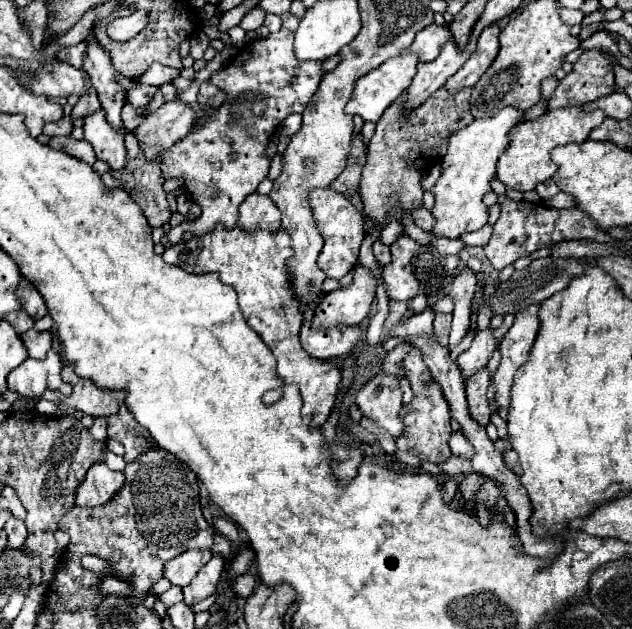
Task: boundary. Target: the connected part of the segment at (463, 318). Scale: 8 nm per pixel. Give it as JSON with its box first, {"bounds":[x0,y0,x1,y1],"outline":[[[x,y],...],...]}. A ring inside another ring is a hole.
{"bounds":[448,268,476,350],"outline":[[[464,268],[464,272],[460,272],[454,284],[450,286],[450,296],[454,300],[454,312],[452,312],[454,320],[452,320],[448,350],[454,350],[470,328],[470,308],[472,308],[474,290],[476,290],[476,276],[470,268]]]}

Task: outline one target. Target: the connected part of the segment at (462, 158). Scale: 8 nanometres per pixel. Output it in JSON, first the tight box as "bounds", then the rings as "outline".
{"bounds":[432,106,524,238],"outline":[[[506,106],[494,116],[476,118],[464,130],[458,130],[450,136],[448,152],[442,158],[442,174],[432,188],[436,196],[434,218],[436,228],[432,230],[438,236],[458,238],[464,232],[480,230],[488,222],[488,206],[482,202],[484,194],[490,192],[490,182],[496,176],[496,162],[508,148],[508,132],[512,126],[522,122],[524,110],[518,106]]]}

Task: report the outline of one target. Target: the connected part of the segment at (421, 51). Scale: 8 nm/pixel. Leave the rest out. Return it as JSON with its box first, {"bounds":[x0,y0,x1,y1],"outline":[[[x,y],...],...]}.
{"bounds":[406,24,450,62],"outline":[[[430,24],[418,30],[412,46],[406,52],[418,54],[420,62],[432,62],[440,54],[440,46],[444,44],[444,40],[448,40],[448,36],[450,36],[450,30],[446,26]]]}

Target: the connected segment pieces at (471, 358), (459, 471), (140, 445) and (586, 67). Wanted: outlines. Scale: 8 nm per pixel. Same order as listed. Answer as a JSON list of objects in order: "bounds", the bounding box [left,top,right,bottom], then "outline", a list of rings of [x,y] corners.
[{"bounds":[456,328,496,378],"outline":[[[486,328],[486,330],[478,330],[474,336],[472,346],[462,352],[456,360],[456,364],[460,364],[460,370],[464,372],[464,378],[472,376],[472,372],[476,372],[476,368],[486,366],[490,354],[496,350],[496,340],[494,340],[494,330]]]},{"bounds":[438,456,472,478],"outline":[[[450,456],[448,460],[440,462],[438,466],[440,466],[440,470],[442,470],[446,476],[450,476],[450,478],[464,476],[464,472],[472,470],[472,466],[470,466],[470,460],[464,460],[464,458],[460,458],[460,456]]]},{"bounds":[108,404,156,462],"outline":[[[124,404],[120,406],[118,414],[108,416],[108,436],[124,446],[126,462],[134,460],[140,452],[146,452],[148,448],[156,446],[154,440],[148,436],[148,430],[134,420],[134,416]]]},{"bounds":[548,50,612,108],"outline":[[[586,50],[576,60],[574,70],[560,80],[558,88],[548,100],[548,108],[584,106],[586,102],[594,102],[612,92],[612,66],[602,58],[602,54]]]}]

